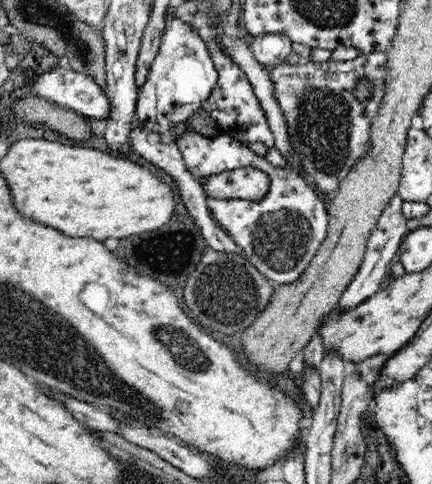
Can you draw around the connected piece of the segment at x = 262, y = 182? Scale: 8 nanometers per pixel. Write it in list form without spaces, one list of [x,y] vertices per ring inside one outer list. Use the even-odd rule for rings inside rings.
[[[237,167],[207,176],[202,181],[202,188],[213,199],[260,200],[269,191],[269,178],[256,167]]]

